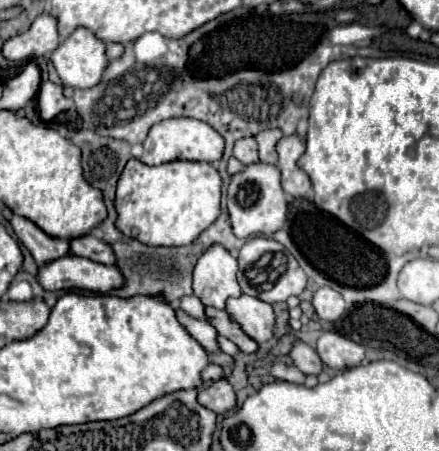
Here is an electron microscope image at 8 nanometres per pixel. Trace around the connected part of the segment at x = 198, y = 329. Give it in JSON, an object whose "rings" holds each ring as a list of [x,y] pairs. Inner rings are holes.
{"rings":[[[178,309],[178,319],[186,327],[186,331],[208,351],[208,353],[220,353],[218,335],[216,329],[208,321],[198,321],[194,317],[188,317],[182,309]]]}

